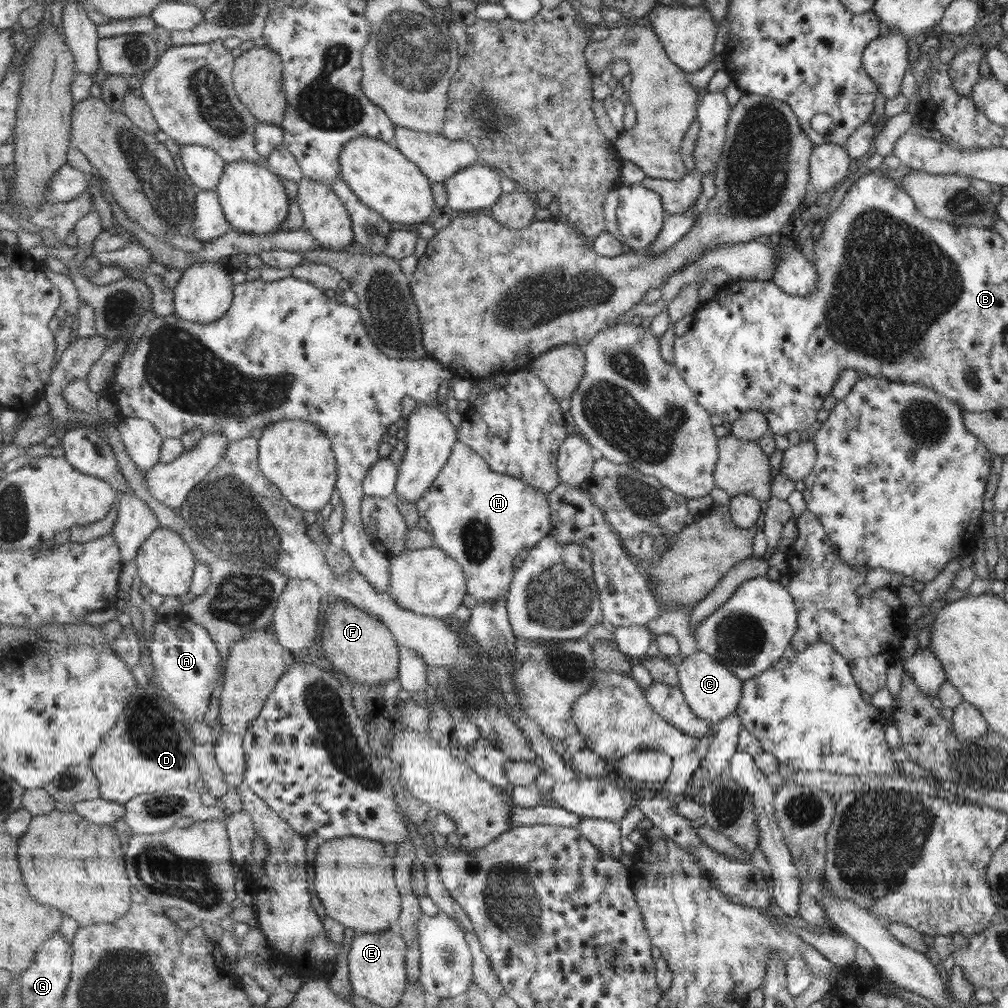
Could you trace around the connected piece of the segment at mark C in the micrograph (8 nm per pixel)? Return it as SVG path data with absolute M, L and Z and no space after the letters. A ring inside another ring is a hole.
M697 650L691 656L681 657L678 661L678 675L679 687L699 720L711 726L737 712L738 702L742 696L742 680L711 655Z

